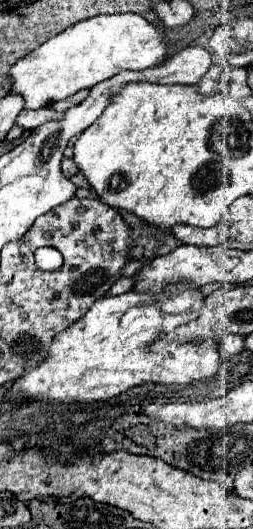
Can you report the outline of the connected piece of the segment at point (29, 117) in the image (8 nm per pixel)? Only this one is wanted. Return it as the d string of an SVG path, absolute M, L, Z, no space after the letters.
M40 108L40 110L22 110L18 114L18 120L16 120L16 126L20 128L26 128L26 130L34 130L50 120L60 120L62 118L62 112L54 112L50 108Z

